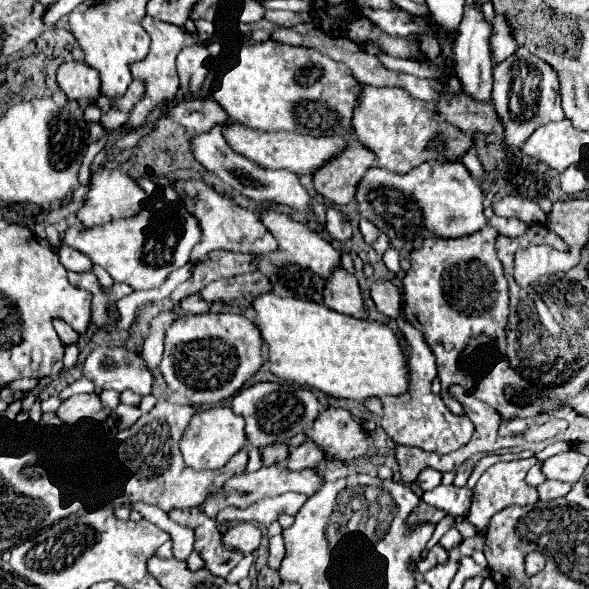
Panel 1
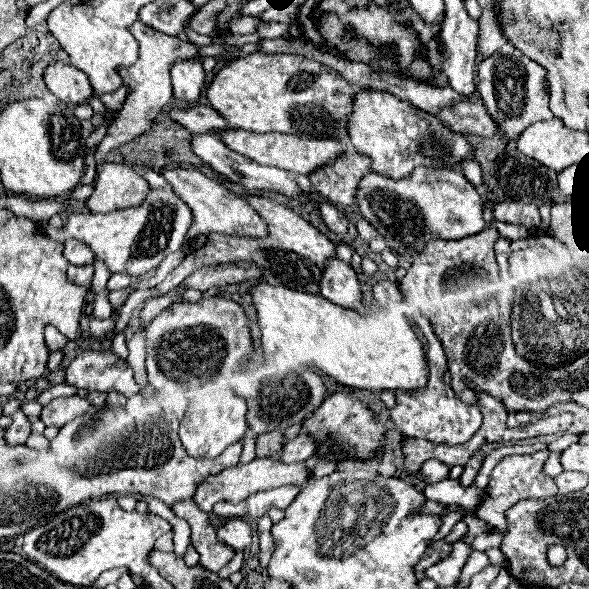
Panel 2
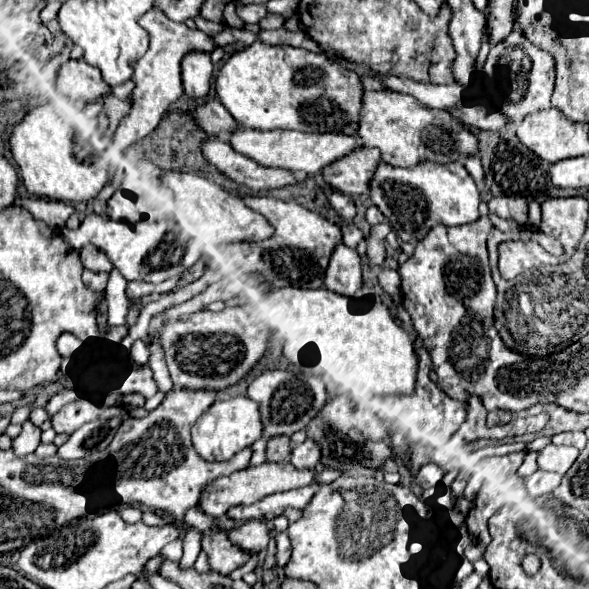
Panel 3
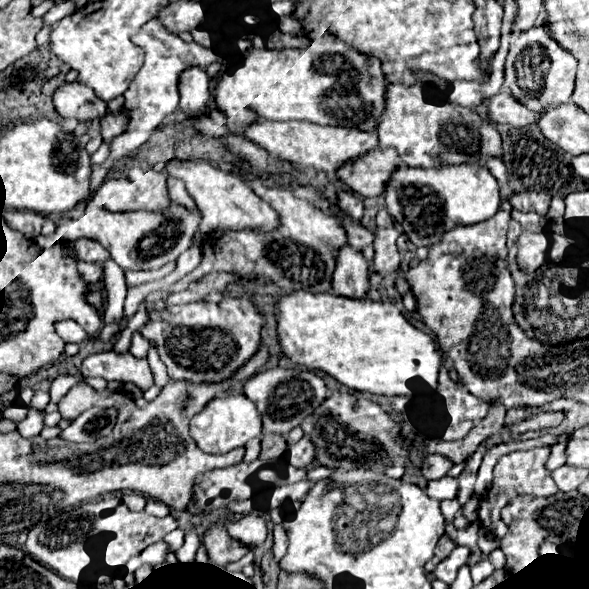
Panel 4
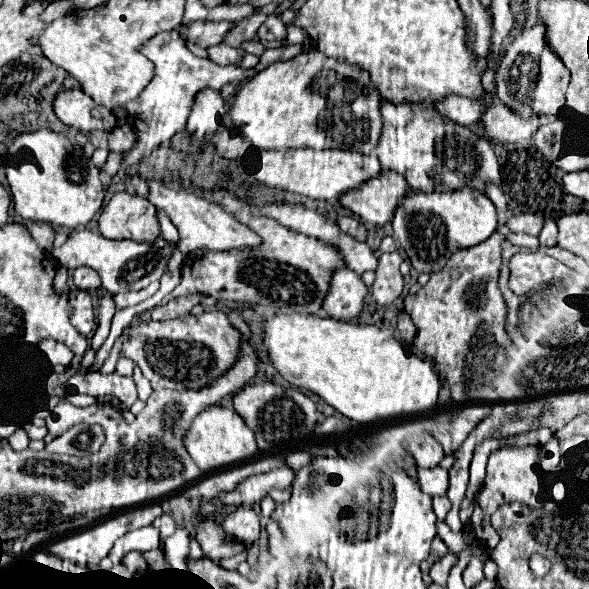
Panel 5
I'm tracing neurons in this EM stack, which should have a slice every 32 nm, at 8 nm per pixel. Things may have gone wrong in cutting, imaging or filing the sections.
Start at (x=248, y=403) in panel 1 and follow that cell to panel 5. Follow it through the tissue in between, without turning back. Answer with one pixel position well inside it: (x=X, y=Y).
(x=277, y=417)

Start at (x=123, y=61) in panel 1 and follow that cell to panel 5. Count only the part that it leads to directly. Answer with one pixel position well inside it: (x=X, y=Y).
(x=94, y=46)

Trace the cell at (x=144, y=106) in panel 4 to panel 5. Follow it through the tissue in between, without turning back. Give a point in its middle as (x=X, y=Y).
(x=163, y=111)

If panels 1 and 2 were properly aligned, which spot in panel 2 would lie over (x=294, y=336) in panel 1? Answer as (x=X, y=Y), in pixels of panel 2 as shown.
(x=290, y=326)

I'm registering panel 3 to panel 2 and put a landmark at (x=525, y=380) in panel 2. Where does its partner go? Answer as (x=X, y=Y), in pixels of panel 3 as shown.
(x=508, y=377)

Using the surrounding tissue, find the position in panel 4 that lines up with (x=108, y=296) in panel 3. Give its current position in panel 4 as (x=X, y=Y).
(x=104, y=285)

